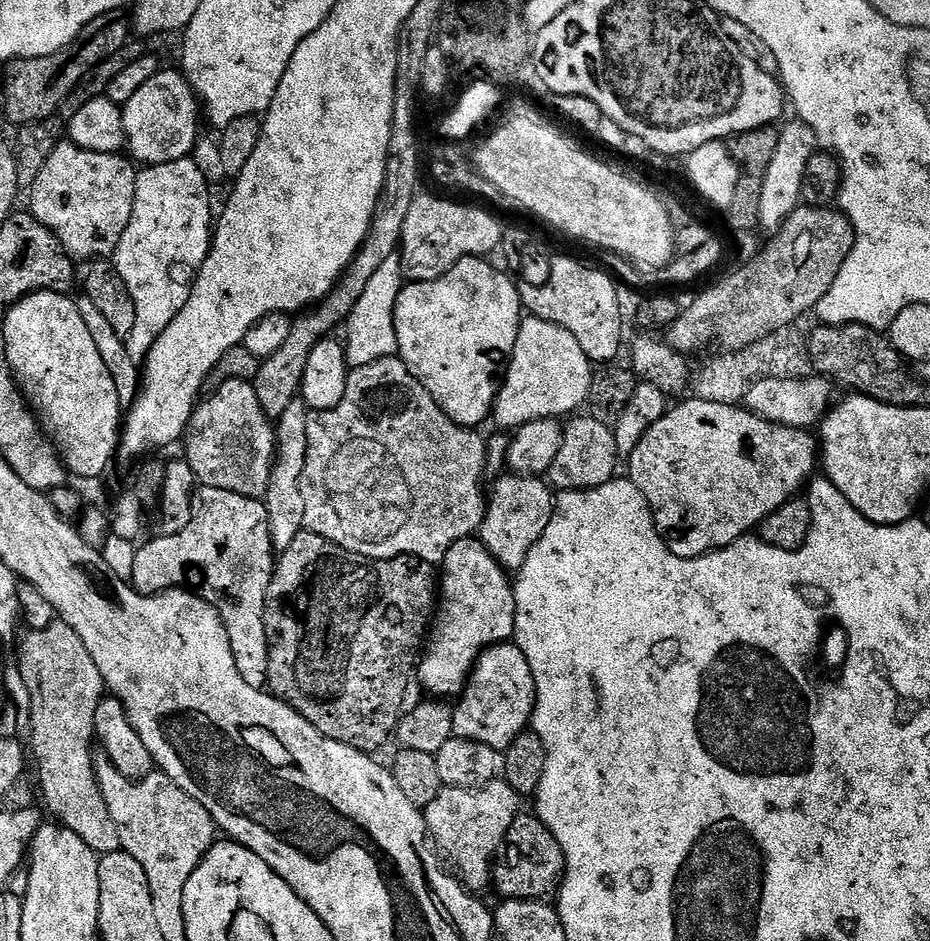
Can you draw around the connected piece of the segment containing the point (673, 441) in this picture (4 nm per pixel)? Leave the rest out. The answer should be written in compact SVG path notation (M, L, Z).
M691 398L685 404L678 405L677 408L676 405L669 407L664 416L658 418L658 422L654 422L654 426L648 428L646 434L638 442L638 446L634 446L632 453L627 456L626 464L628 464L627 479L632 480L634 486L638 486L638 490L642 490L652 511L656 528L660 531L660 537L666 542L668 549L676 556L681 556L683 560L693 560L699 556L705 556L708 552L715 552L717 548L730 546L736 540L741 540L753 530L759 529L761 522L770 514L774 514L774 510L781 508L787 500L793 499L799 493L796 491L800 487L801 491L813 479L812 471L815 468L817 471L818 440L811 431L802 428L787 428L781 424L763 420L743 406L723 405Z

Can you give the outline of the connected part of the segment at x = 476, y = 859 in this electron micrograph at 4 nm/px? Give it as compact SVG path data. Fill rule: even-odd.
M497 778L481 788L441 787L438 798L423 809L431 843L447 863L448 860L452 863L451 871L469 892L480 894L487 884L489 887L494 876L494 861L510 826L521 815L520 804L522 797L504 779Z

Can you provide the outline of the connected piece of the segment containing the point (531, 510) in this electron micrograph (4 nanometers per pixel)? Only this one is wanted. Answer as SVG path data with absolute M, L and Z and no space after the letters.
M504 474L497 480L500 481L493 486L492 496L490 492L486 500L478 539L505 570L518 570L526 562L526 554L530 554L534 542L550 526L554 492L543 479L534 476Z

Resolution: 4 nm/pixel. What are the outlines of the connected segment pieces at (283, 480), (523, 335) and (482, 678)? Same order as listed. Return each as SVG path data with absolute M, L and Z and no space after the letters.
M297 398L290 406L286 406L286 414L275 421L276 430L276 458L270 474L270 486L262 497L266 506L266 514L270 524L270 538L273 549L282 553L288 549L290 542L298 538L300 532L305 531L304 515L306 504L302 502L302 474L306 466L306 454L308 453L308 430L310 427L309 409L303 400Z
M525 315L520 322L512 358L496 393L491 423L496 423L500 430L515 430L535 420L571 417L577 411L575 408L587 396L589 399L593 391L592 371L592 361L582 346L578 346L578 338L574 338L570 330L539 320L537 316Z
M515 643L495 644L488 648L476 659L472 674L468 677L462 695L455 705L452 717L454 718L454 733L459 739L473 740L482 746L503 750L514 742L529 727L532 711L536 709L536 687L534 674L530 674L530 662L526 662L526 654L517 648Z

